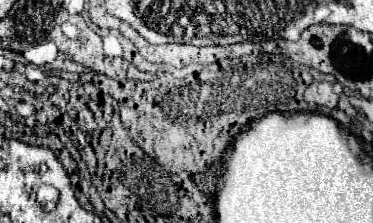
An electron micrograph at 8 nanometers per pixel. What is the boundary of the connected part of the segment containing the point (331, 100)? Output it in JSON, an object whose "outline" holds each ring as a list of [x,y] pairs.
{"outline":[[[313,81],[305,89],[305,101],[311,103],[311,105],[317,105],[317,107],[333,109],[337,105],[337,93],[335,93],[331,83],[327,83],[327,81],[317,83],[317,81]]]}

